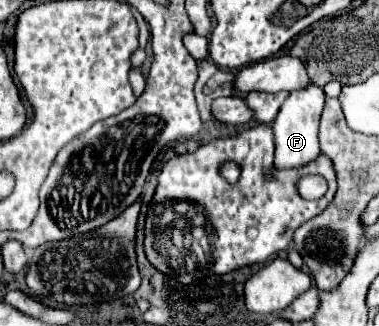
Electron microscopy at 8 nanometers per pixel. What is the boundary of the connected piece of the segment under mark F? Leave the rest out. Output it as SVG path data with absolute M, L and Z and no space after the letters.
M311 84L307 90L295 90L283 102L275 122L275 166L277 168L301 168L313 162L321 154L319 138L317 138L317 122L321 118L321 110L325 106L325 94L319 86Z

